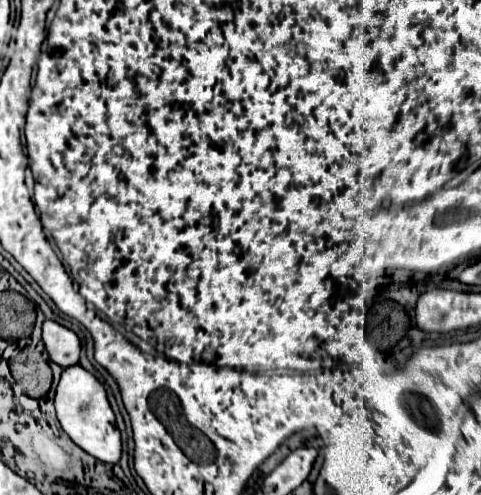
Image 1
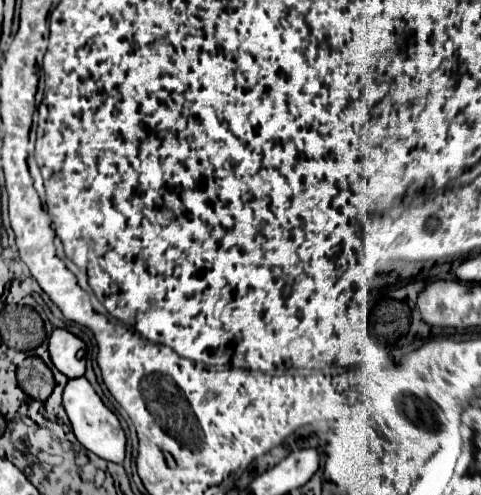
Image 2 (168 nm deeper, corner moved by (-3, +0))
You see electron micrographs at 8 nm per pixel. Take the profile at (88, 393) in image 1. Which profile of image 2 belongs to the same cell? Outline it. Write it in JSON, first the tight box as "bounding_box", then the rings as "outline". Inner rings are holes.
{"bounding_box":[62,376,126,462],"outline":[[[80,376],[80,378],[72,378],[68,380],[66,388],[64,388],[64,396],[62,396],[62,404],[64,410],[72,422],[72,430],[78,438],[78,442],[94,452],[96,456],[110,460],[110,462],[122,462],[124,460],[124,452],[126,452],[126,436],[124,430],[120,426],[120,420],[116,418],[114,412],[110,412],[104,402],[100,400],[100,396],[96,394],[96,390],[92,388],[92,384]]]}

